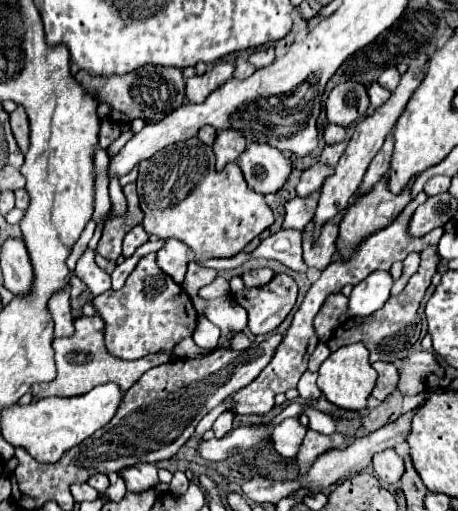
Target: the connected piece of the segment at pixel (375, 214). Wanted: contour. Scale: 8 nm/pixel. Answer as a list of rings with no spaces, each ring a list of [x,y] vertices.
[[[384,175],[368,193],[364,195],[356,195],[350,205],[346,215],[340,221],[340,241],[338,241],[338,253],[340,257],[346,257],[350,251],[354,251],[354,247],[370,233],[374,231],[374,227],[382,227],[382,223],[390,223],[390,219],[394,219],[394,215],[398,215],[398,211],[402,211],[402,207],[410,201],[410,187],[414,185],[414,181],[410,181],[410,185],[406,185],[406,189],[402,189],[402,193],[392,193],[388,189],[388,175]]]

